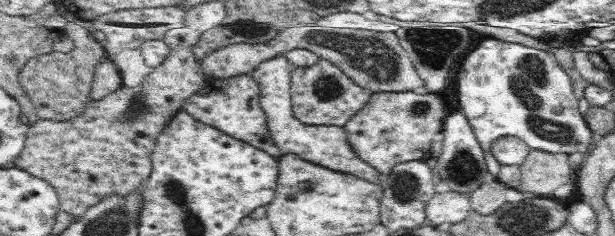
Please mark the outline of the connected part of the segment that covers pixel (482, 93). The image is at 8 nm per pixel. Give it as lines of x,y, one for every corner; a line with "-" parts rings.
490,36
481,39
483,41
479,41
474,50
464,56
463,63
453,75
453,83
459,91
460,111
467,117
476,139
486,154
487,171
497,179
502,165
496,161
490,149
495,141
504,136
521,139
531,150
541,150
548,154
589,154
597,138
579,111
579,103
573,93
573,82
557,63
553,53

